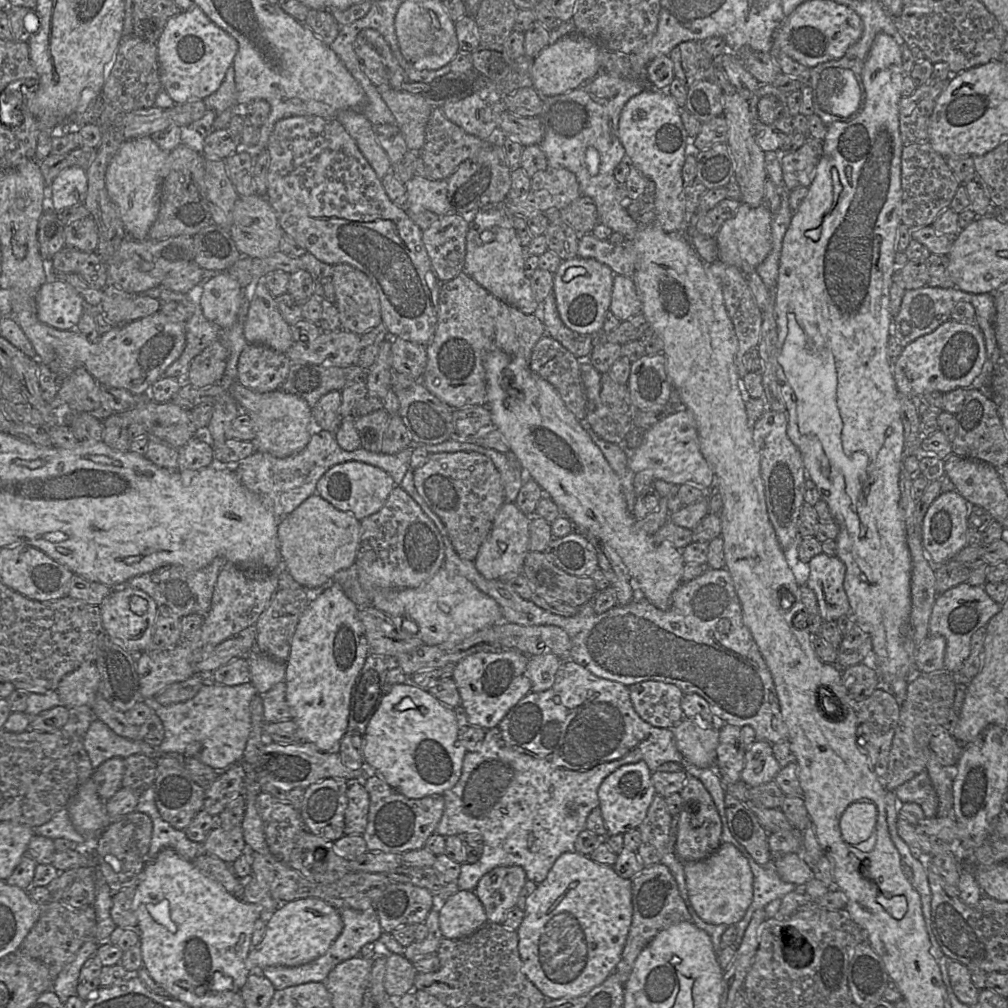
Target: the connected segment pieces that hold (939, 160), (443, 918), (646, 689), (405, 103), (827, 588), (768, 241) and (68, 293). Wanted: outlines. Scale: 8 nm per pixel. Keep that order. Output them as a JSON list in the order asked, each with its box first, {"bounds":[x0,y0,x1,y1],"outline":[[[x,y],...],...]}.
[{"bounds":[901,141,960,230],"outline":[[[927,141],[904,145],[901,155],[901,223],[910,230],[932,226],[937,216],[950,207],[960,183],[952,173],[946,159]]]},{"bounds":[438,890,487,939],"outline":[[[459,890],[438,905],[443,937],[460,939],[472,935],[487,921],[484,907],[472,890]]]},{"bounds":[629,680,684,729],"outline":[[[648,680],[629,686],[630,700],[642,720],[658,728],[672,729],[683,718],[681,701],[684,693],[674,684]]]},{"bounds":[377,85,434,150],"outline":[[[380,85],[377,90],[394,115],[407,148],[420,150],[425,142],[426,125],[434,107],[421,93],[393,90],[387,85]]]},{"bounds":[807,552,851,621],"outline":[[[822,552],[810,560],[809,566],[810,575],[807,586],[817,596],[819,611],[823,621],[836,621],[843,615],[850,615],[851,607],[844,590],[845,564],[837,556],[829,556]]]},{"bounds":[716,203,773,274],"outline":[[[741,203],[735,215],[726,220],[716,235],[718,260],[737,267],[743,274],[756,270],[772,249],[773,214],[765,205],[751,207]]]},{"bounds":[36,277,87,330],"outline":[[[51,277],[39,288],[36,306],[42,323],[59,330],[71,330],[78,324],[87,304],[73,286]]]}]

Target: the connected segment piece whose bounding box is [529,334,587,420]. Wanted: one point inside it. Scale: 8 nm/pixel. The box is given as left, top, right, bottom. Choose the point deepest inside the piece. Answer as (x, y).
(550, 360)

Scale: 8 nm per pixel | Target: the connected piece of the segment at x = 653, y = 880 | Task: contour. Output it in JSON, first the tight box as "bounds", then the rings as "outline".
{"bounds":[616,863,691,984],"outline":[[[658,863],[643,869],[632,879],[632,922],[628,932],[621,959],[616,967],[620,981],[625,984],[628,980],[640,952],[651,940],[666,928],[691,920],[686,904],[680,896],[674,876],[667,866]]]}

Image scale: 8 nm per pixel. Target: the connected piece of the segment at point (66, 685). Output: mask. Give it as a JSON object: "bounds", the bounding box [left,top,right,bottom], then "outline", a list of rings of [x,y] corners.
{"bounds":[56,660,100,709],"outline":[[[86,660],[76,670],[64,676],[56,692],[67,709],[82,705],[91,708],[99,694],[100,674],[95,662]]]}

